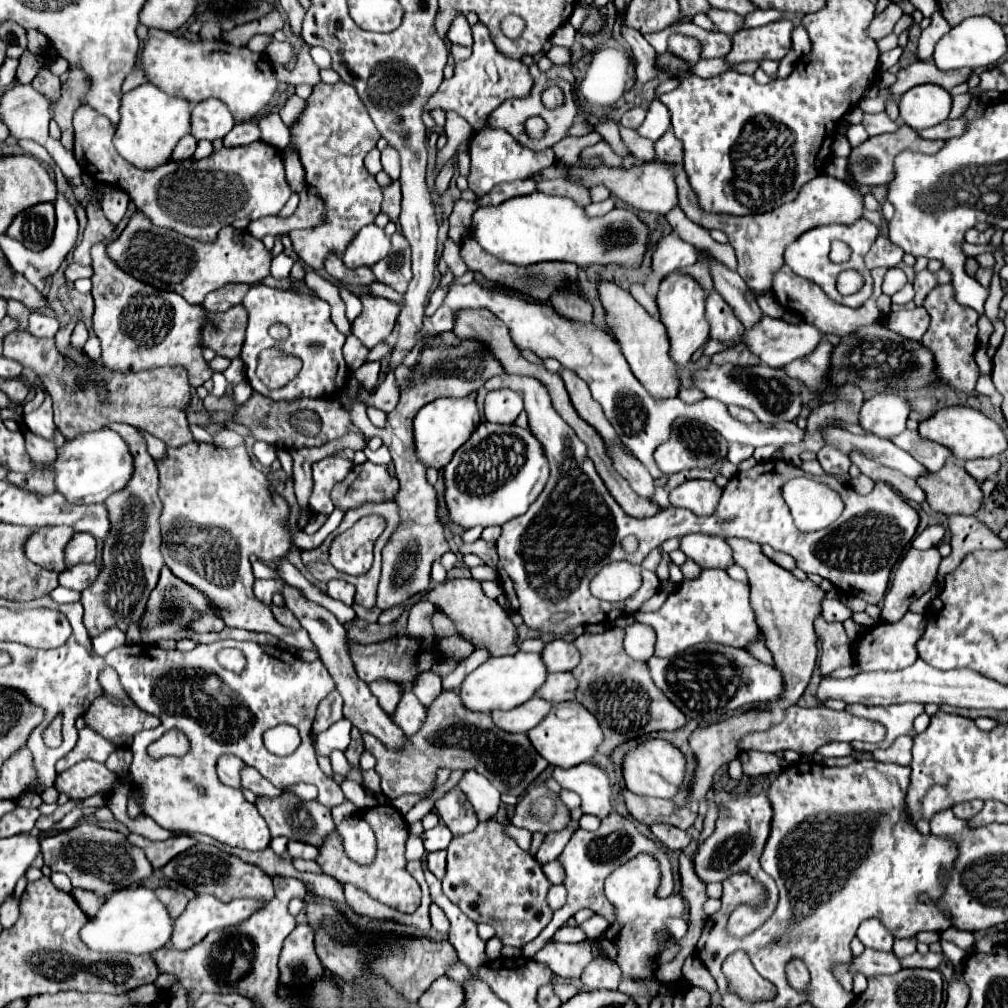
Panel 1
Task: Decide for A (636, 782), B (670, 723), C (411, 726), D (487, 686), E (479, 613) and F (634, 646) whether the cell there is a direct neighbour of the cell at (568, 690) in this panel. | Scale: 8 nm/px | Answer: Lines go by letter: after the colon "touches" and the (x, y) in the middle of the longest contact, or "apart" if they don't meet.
A: apart
B: touches (576, 684)
C: apart
D: touches (542, 684)
E: apart
F: apart

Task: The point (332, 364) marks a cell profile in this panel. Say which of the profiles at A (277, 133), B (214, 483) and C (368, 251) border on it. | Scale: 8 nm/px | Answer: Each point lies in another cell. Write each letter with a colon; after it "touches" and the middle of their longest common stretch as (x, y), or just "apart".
A: apart
B: apart
C: apart

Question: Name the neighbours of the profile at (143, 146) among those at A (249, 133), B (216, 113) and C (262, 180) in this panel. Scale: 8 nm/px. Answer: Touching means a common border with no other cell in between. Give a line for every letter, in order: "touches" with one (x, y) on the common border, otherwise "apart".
A: apart
B: touches (189, 119)
C: touches (130, 162)

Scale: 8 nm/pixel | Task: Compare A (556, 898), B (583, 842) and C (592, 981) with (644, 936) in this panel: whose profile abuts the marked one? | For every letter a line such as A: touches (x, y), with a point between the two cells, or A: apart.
A: apart
B: touches (623, 864)
C: touches (618, 967)

